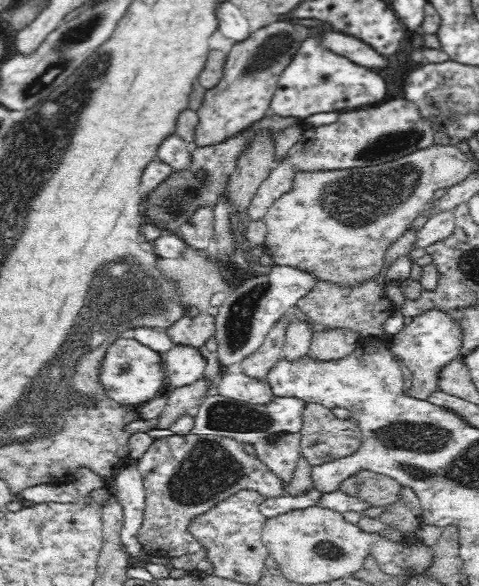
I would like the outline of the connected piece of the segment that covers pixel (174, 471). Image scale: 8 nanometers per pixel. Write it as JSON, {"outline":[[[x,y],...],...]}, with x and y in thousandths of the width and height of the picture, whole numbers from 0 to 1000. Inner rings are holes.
{"outline":[[[367,741],[322,749],[288,785],[299,811],[305,858],[288,922],[299,940],[330,952],[405,951],[420,940],[418,927],[397,910],[405,882],[430,875],[455,855],[509,834],[532,834],[543,845],[595,845],[595,828],[541,782],[509,771],[507,758],[459,741]]]}

